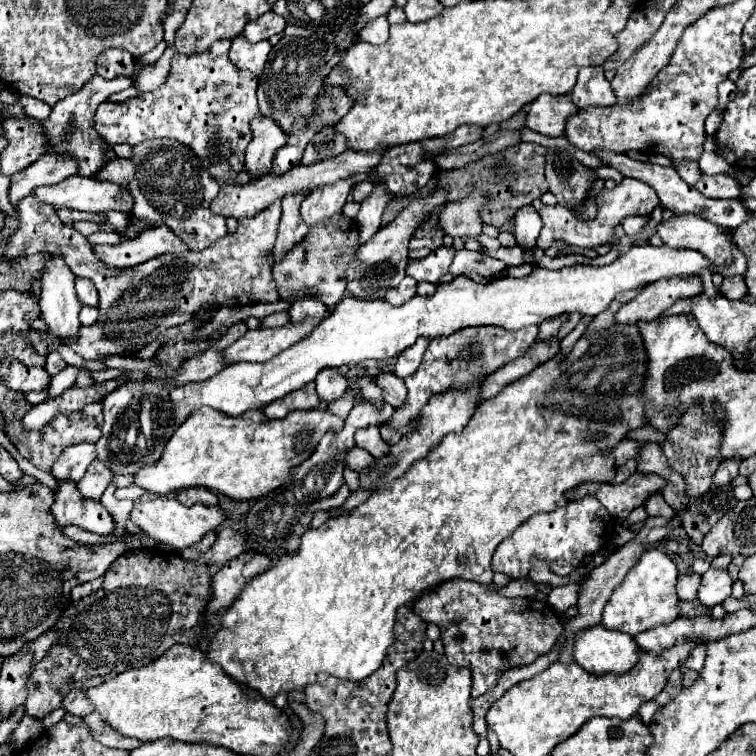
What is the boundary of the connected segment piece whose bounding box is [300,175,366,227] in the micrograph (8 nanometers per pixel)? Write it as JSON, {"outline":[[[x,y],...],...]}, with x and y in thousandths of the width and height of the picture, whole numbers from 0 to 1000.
{"outline":[[[468,231],[468,234],[460,234],[460,237],[447,239],[442,245],[421,247],[410,258],[405,258],[405,263],[399,266],[399,274],[397,274],[399,292],[407,300],[418,300],[421,295],[431,292],[434,287],[450,282],[458,263],[460,263],[460,255],[463,255],[466,245],[471,245],[481,237],[484,237],[484,231]]]}

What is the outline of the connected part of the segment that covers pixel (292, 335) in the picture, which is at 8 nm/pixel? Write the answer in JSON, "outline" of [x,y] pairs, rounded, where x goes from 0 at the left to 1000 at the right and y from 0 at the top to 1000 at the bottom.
{"outline":[[[407,422],[397,430],[381,427],[373,435],[339,435],[328,438],[320,448],[310,451],[294,464],[296,485],[317,478],[354,478],[397,451],[421,430],[418,422]]]}

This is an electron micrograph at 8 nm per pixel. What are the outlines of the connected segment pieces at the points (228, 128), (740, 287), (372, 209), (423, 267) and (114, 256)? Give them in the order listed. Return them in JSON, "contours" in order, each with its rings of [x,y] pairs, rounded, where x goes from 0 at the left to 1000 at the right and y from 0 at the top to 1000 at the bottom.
{"contours":[[[[294,52],[280,60],[280,65],[259,73],[230,73],[228,91],[222,107],[198,123],[188,123],[177,131],[169,131],[164,136],[132,136],[124,157],[124,171],[138,181],[143,189],[167,189],[167,192],[188,192],[201,184],[230,184],[251,194],[267,218],[278,218],[275,229],[288,242],[302,242],[302,237],[312,237],[312,231],[323,224],[323,205],[325,194],[333,187],[331,160],[344,149],[340,116],[341,104],[331,94],[317,94],[307,81],[302,78],[304,54]]],[[[960,366],[950,385],[963,396],[981,396],[987,390],[984,366]]],[[[492,234],[492,237],[497,242],[497,250],[492,253],[492,258],[487,263],[479,266],[479,276],[471,287],[474,306],[476,306],[476,321],[484,321],[503,303],[505,282],[511,276],[511,269],[519,263],[519,258],[513,258],[508,245],[497,234]]],[[[582,324],[577,332],[571,332],[571,337],[561,340],[561,343],[542,343],[540,353],[537,353],[537,364],[548,366],[550,372],[566,372],[566,374],[579,374],[579,369],[593,361],[593,353],[601,343],[601,327],[590,327]]],[[[220,298],[193,303],[185,308],[185,313],[156,324],[124,324],[124,335],[130,337],[130,343],[151,356],[180,353],[214,335],[235,335],[243,329],[246,324]]]]}

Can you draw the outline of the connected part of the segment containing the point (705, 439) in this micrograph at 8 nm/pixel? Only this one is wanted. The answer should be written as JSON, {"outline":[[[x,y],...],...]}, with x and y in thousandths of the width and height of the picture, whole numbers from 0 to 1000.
{"outline":[[[923,538],[910,541],[910,546],[899,554],[899,560],[881,575],[876,597],[884,607],[884,615],[905,631],[910,660],[923,660],[937,649],[939,636],[955,610],[950,591],[952,591],[952,565],[934,562],[929,554],[929,544]]]}

